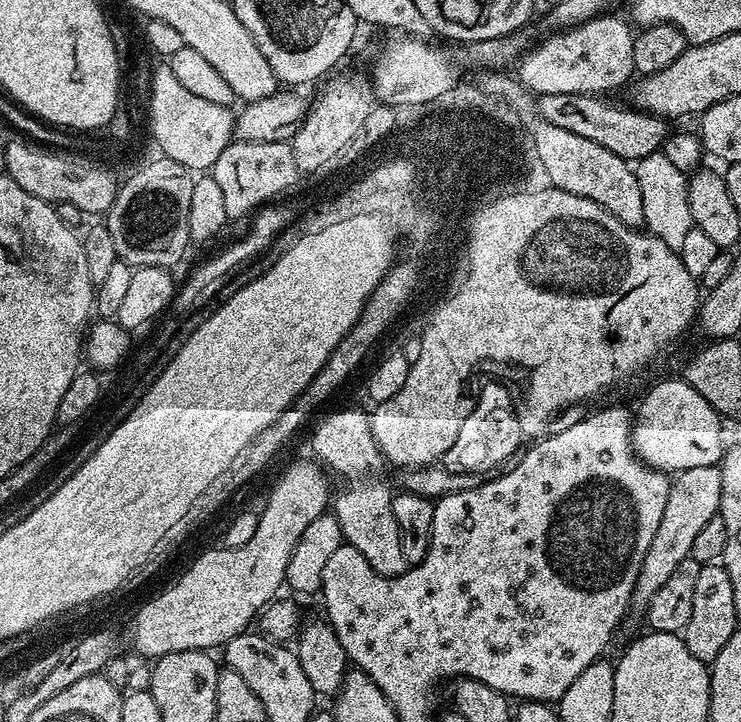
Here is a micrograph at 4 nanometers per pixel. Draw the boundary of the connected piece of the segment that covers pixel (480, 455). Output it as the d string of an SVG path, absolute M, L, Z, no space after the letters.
M490 380L484 385L474 406L467 411L458 430L454 445L443 456L441 465L450 473L486 476L504 463L518 448L523 432L516 416L515 399L511 389L501 381Z

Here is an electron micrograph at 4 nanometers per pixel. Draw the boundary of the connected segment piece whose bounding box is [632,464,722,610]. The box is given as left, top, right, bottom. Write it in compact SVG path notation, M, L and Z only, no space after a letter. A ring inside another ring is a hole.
M717 465L694 466L694 470L675 473L666 500L666 511L662 514L662 522L658 522L658 534L654 534L650 550L646 550L646 558L642 562L642 570L634 586L633 609L647 609L654 594L658 594L658 590L662 590L662 586L669 580L670 574L674 574L678 562L691 557L694 537L702 531L702 526L706 526L706 522L710 522L710 518L718 515L721 498L722 474Z

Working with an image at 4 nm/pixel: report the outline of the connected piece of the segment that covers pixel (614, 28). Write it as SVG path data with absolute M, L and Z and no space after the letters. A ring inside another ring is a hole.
M605 14L577 28L548 34L537 48L529 47L518 61L518 80L536 96L544 94L608 94L633 79L636 36L627 19Z

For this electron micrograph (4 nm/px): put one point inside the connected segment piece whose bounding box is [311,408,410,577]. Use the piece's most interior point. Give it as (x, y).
(343, 443)

